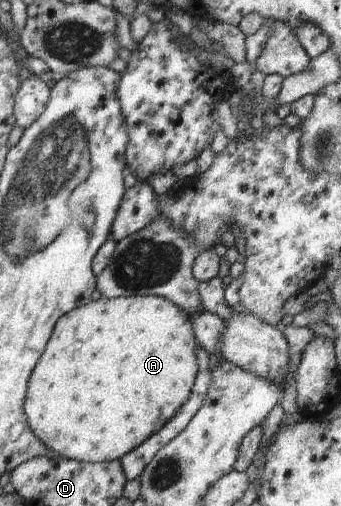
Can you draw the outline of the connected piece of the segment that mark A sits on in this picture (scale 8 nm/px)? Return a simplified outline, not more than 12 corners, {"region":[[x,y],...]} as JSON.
{"region":[[101,297],[55,323],[31,432],[120,460],[189,400],[189,315]]}

